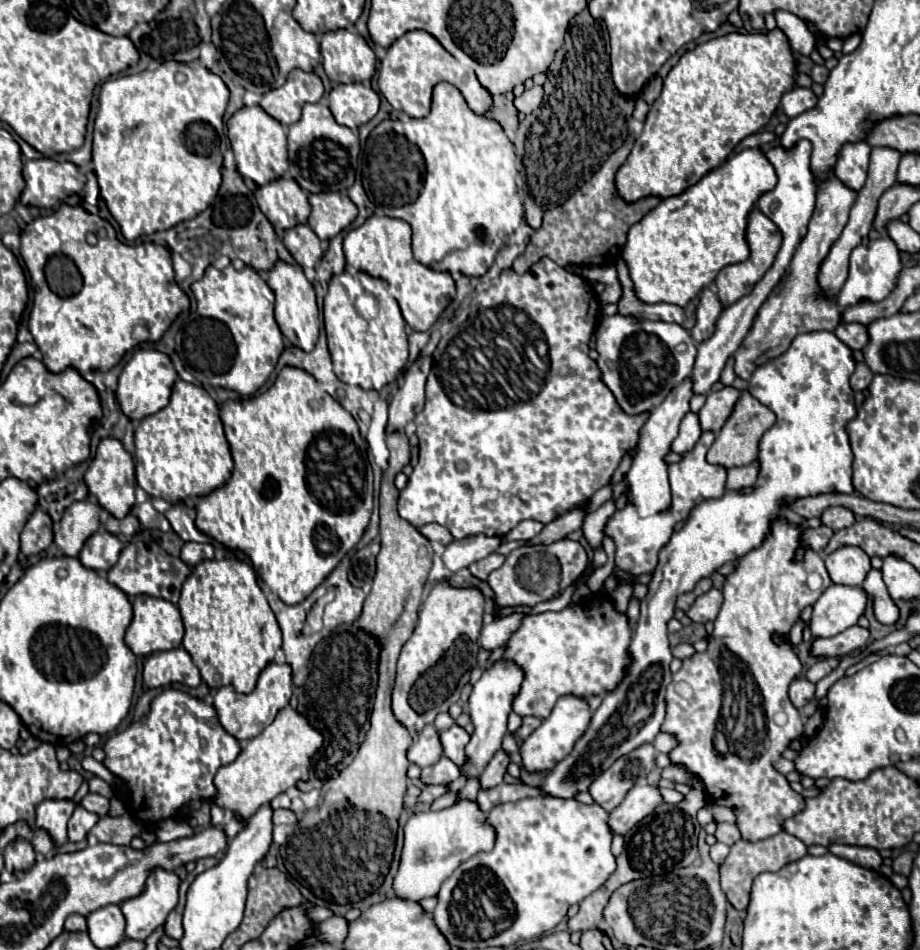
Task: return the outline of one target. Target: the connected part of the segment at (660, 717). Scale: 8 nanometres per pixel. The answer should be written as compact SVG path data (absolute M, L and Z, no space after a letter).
M816 330L816 332L806 332L798 334L790 348L780 354L778 358L770 358L768 362L760 364L750 380L748 380L748 392L758 398L764 406L768 406L776 414L776 424L760 438L758 444L758 478L748 494L744 492L726 492L722 498L716 500L706 500L698 504L690 518L686 520L684 528L674 532L668 544L660 550L660 562L658 568L654 570L650 590L646 598L640 602L640 618L636 624L636 632L630 644L630 658L632 664L626 672L626 678L622 684L608 692L602 698L600 708L594 712L592 722L584 736L576 742L574 750L558 762L558 766L546 776L544 784L540 786L544 794L548 796L558 796L558 798L574 798L576 792L586 792L590 782L606 768L610 768L620 756L640 748L642 744L654 742L656 734L660 732L660 726L664 722L664 692L666 686L670 684L670 662L672 662L672 652L668 646L668 630L666 622L674 616L674 602L680 594L694 590L696 582L700 578L712 576L722 564L726 562L736 562L750 550L758 548L764 538L770 534L770 526L776 518L786 518L788 508L806 496L818 496L818 494L852 494L852 460L854 454L850 450L848 434L846 434L846 424L856 416L856 404L854 404L854 392L850 388L850 374L854 372L854 358L852 350L838 340L834 332L828 330Z

